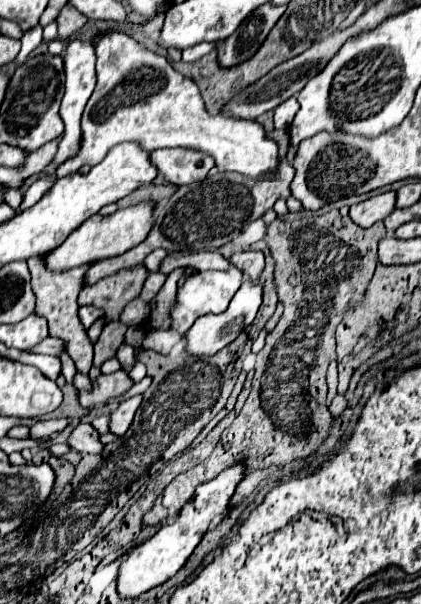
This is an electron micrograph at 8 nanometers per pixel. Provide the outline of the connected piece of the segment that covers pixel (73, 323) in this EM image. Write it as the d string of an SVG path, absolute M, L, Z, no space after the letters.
M30 257L28 259L28 267L32 273L32 291L36 295L36 315L44 317L48 321L48 333L50 337L58 337L64 341L64 349L70 355L70 359L74 361L76 369L84 375L88 375L90 367L92 367L92 343L88 341L86 331L82 329L82 323L78 319L78 293L84 287L84 275L88 271L90 265L84 267L74 267L68 269L66 273L54 273L50 271L42 257Z

